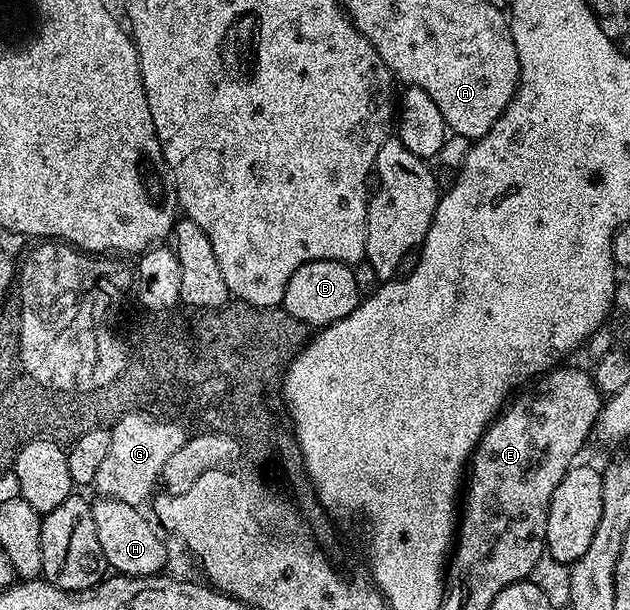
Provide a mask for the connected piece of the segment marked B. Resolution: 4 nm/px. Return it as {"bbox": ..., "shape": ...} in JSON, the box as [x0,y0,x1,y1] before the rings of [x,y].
{"bbox":[283,260,362,330],"shape":[[[315,260],[306,262],[294,270],[290,282],[286,282],[283,308],[294,314],[296,321],[312,322],[316,330],[338,322],[350,314],[360,304],[362,291],[356,276],[349,265],[337,260]]]}

